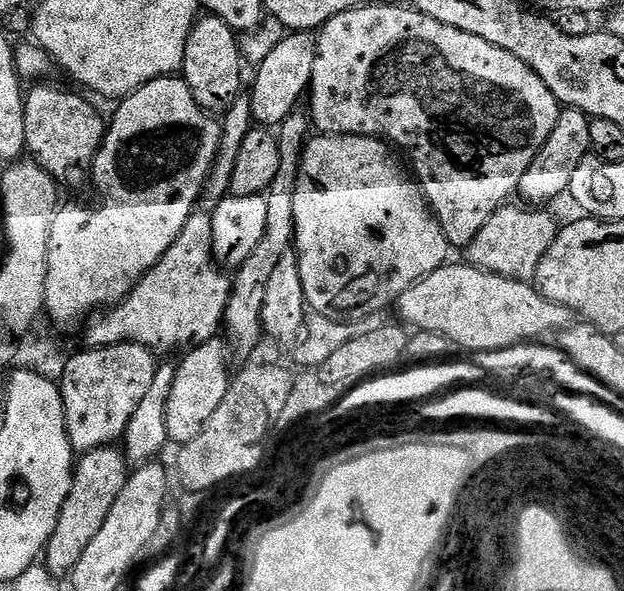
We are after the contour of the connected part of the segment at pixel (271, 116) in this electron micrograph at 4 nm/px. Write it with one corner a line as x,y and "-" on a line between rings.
309,32
285,34
278,45
255,68
256,80
252,83
252,117
261,128
276,129
301,106
312,85
312,70
316,56
316,41

